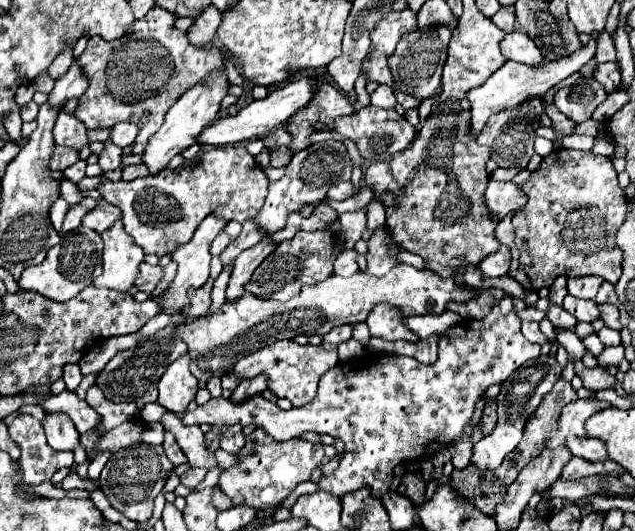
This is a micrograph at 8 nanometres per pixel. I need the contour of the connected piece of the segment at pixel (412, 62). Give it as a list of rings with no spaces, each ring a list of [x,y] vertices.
[[[445,26],[419,28],[415,32],[407,34],[397,44],[395,52],[389,56],[389,68],[395,76],[395,86],[403,92],[415,92],[415,96],[419,96],[419,100],[433,96],[441,84],[441,68],[443,68],[443,60],[447,58],[449,40],[451,40],[451,30]]]

